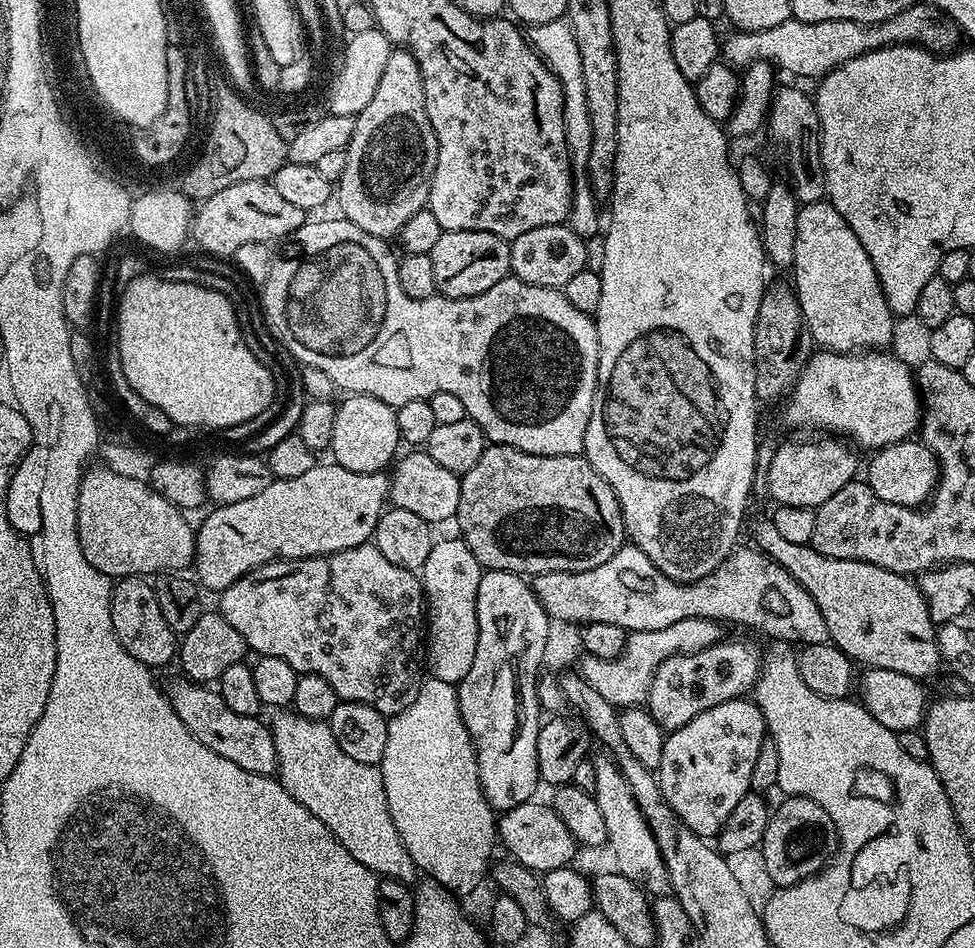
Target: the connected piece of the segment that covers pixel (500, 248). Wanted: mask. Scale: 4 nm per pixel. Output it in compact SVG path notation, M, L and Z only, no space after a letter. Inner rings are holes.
M441 231L430 255L434 262L434 282L437 293L455 300L470 298L490 290L490 286L502 282L512 270L509 241L485 232Z

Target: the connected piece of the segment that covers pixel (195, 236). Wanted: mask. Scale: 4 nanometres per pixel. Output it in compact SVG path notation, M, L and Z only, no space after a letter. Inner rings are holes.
M268 180L234 182L234 186L199 201L190 225L190 240L212 256L232 258L238 246L246 246L246 242L279 242L305 222L306 213L281 198Z

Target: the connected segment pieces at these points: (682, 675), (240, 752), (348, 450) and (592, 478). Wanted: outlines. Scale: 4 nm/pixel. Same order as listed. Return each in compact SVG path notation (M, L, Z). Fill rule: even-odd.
M731 638L710 644L701 652L691 652L688 656L672 656L658 666L650 682L647 710L665 730L686 726L686 722L698 718L702 710L710 710L727 700L739 700L751 693L760 676L761 663L758 648L756 652L754 645Z
M187 678L179 679L166 688L166 695L172 701L174 714L182 718L186 730L190 730L202 746L214 750L214 754L222 754L222 758L234 762L234 766L242 766L242 770L250 770L250 774L272 776L276 772L276 751L271 727L265 721L263 724L263 719L234 714L234 710L222 702L215 687L196 684Z
M348 394L344 401L336 404L336 417L334 418L334 434L330 449L331 459L346 470L355 472L384 472L397 459L396 447L401 447L402 441L398 434L398 418L396 409L373 396L358 396Z
M489 443L482 458L460 476L456 515L466 546L484 570L506 570L535 578L543 572L595 570L626 543L624 515L614 490L583 455L535 456L505 444Z

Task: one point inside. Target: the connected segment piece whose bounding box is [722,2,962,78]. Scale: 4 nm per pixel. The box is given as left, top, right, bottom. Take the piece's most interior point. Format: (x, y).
(815, 48)

